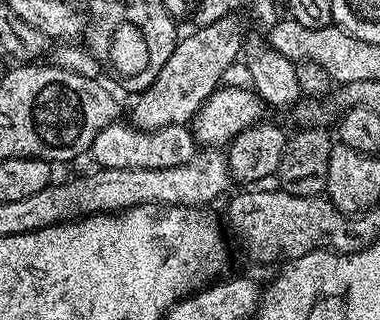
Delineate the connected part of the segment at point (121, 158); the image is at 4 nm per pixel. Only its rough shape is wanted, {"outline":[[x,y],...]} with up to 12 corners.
{"outline":[[106,125],[92,142],[101,168],[170,169],[198,144],[187,126]]}

